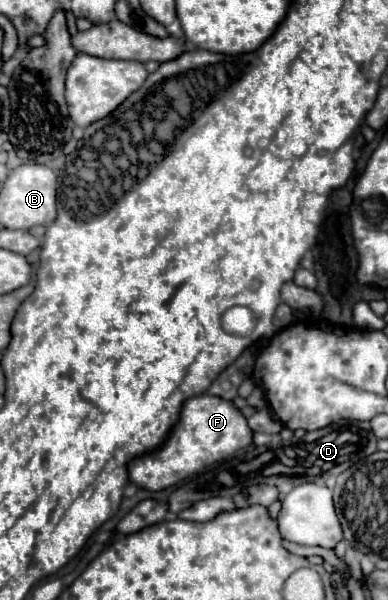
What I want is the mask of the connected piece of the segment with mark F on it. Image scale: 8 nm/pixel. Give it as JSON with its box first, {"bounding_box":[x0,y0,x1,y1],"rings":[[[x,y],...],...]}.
{"bounding_box":[130,394,252,492],"rings":[[[200,394],[184,402],[180,422],[172,428],[170,436],[158,450],[130,462],[130,480],[152,492],[164,490],[196,472],[202,472],[214,462],[232,456],[236,450],[242,450],[250,444],[252,430],[248,426],[246,416],[234,406],[234,402],[224,400],[220,396]]]}

